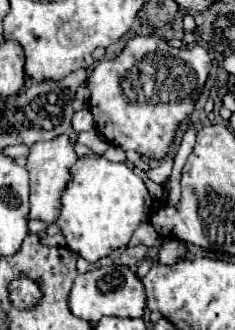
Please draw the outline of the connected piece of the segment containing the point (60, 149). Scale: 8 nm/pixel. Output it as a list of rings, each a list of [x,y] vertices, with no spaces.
[[[67,135],[55,137],[51,141],[31,145],[31,153],[27,157],[27,171],[29,171],[29,187],[31,187],[31,209],[27,221],[39,219],[45,223],[53,223],[57,219],[57,205],[61,199],[61,189],[69,183],[69,169],[77,161],[77,155],[71,147],[71,139]]]

